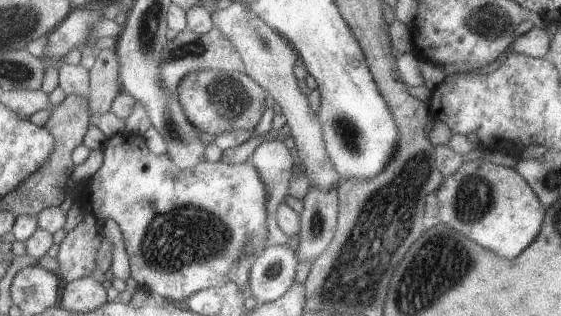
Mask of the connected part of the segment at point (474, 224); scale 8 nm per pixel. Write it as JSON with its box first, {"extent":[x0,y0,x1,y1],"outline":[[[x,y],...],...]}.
{"extent":[435,160,545,259],"outline":[[[483,160],[463,162],[435,191],[439,221],[485,249],[513,259],[535,239],[545,208],[517,170]]]}

